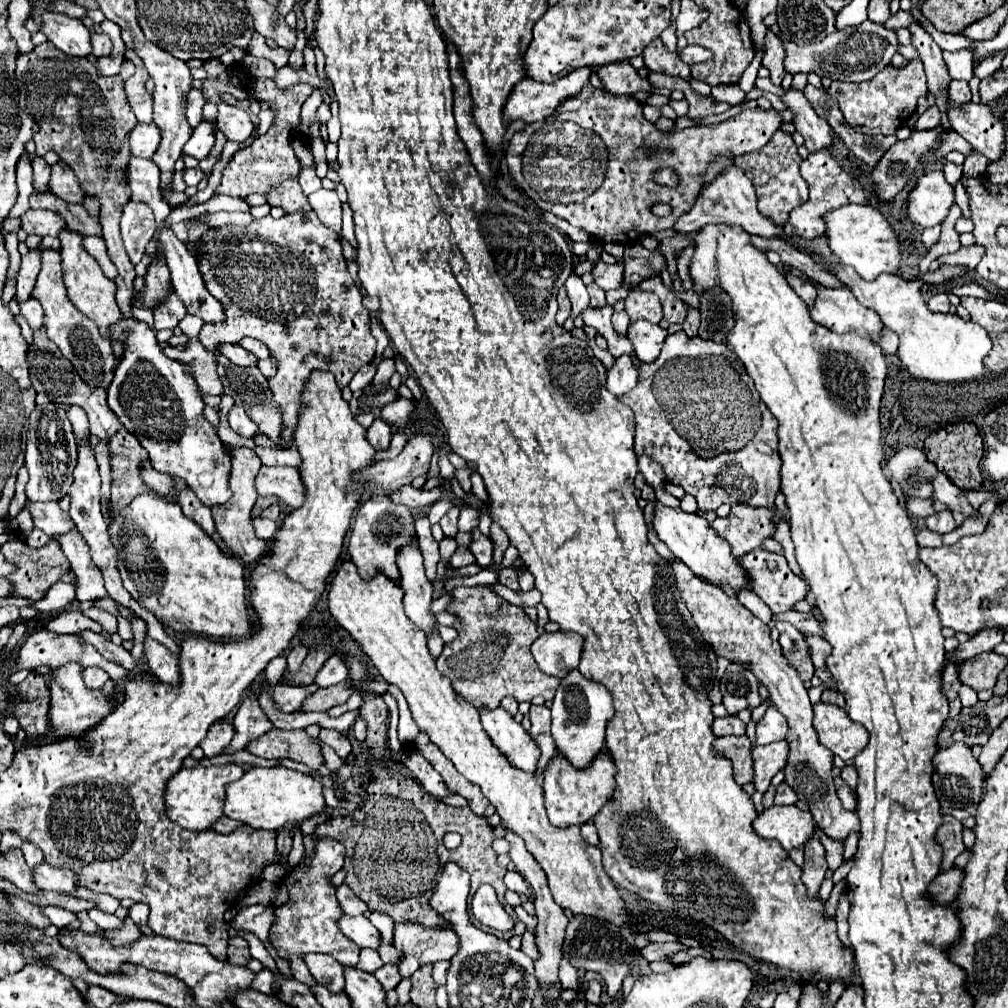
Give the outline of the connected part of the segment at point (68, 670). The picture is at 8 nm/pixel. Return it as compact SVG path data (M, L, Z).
M68 662L64 666L58 666L50 672L52 680L48 682L50 688L50 710L48 710L48 722L50 732L46 734L52 740L66 740L66 738L84 738L90 728L100 724L112 710L114 702L110 696L102 694L102 690L90 690L84 684L82 678L82 666L76 662Z

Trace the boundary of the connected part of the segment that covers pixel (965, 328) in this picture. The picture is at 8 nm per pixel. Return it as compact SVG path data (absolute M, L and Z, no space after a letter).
M812 252L810 258L816 264L820 264L826 272L834 274L844 286L848 286L858 302L878 312L884 326L898 334L898 358L910 370L912 376L932 382L964 382L980 378L986 372L982 360L988 356L992 348L992 340L988 340L986 330L974 322L962 320L958 314L932 314L922 298L920 284L908 282L896 274L880 274L876 280L864 282L856 274L856 270L852 270L852 266L846 266L842 262L830 264L820 254Z

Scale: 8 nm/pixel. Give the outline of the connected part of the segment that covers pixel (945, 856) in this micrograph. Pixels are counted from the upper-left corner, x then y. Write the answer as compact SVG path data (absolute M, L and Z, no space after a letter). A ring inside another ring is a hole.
M950 814L944 816L942 826L936 830L936 842L942 846L942 862L940 862L940 870L946 872L950 870L952 862L956 856L960 856L966 848L962 842L962 822L952 818Z

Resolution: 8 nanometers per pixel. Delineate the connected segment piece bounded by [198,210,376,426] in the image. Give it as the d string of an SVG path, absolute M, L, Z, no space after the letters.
M314 210L286 214L280 220L268 214L260 220L252 220L248 226L224 224L220 228L210 228L200 242L204 252L198 256L198 268L206 290L224 308L222 324L228 326L232 344L238 344L246 336L256 338L268 346L270 358L276 362L276 374L268 382L276 402L284 410L284 418L288 418L288 426L298 424L298 412L304 404L304 386L314 370L332 372L342 390L364 364L374 360L376 340L370 334L370 316L362 304L360 290L346 270L340 236L326 228Z

